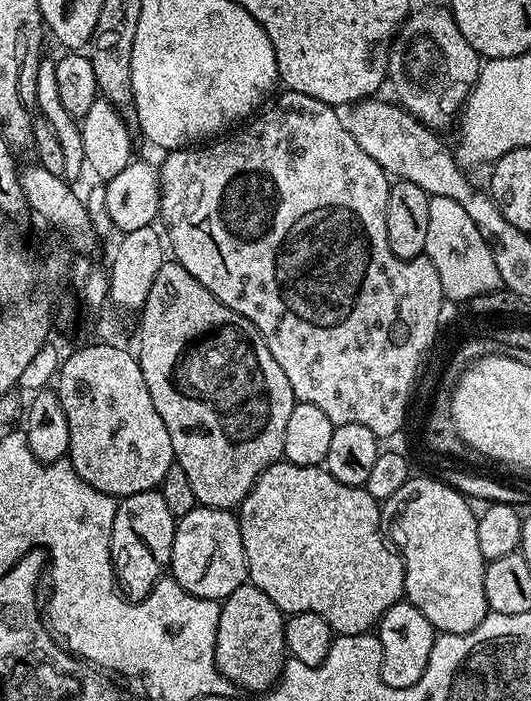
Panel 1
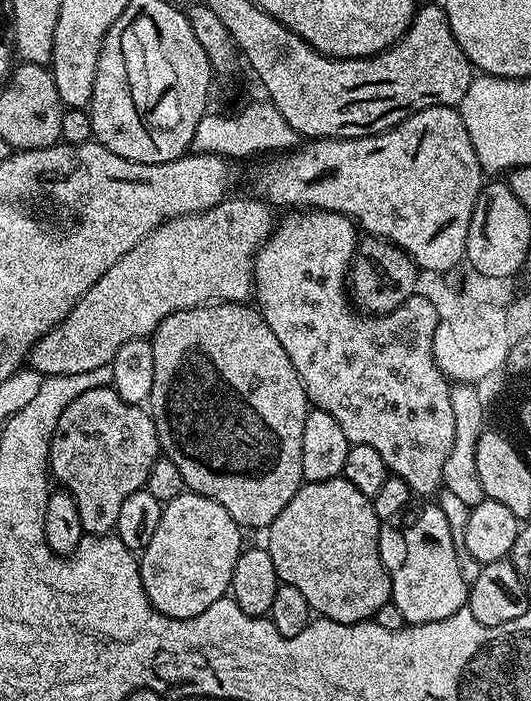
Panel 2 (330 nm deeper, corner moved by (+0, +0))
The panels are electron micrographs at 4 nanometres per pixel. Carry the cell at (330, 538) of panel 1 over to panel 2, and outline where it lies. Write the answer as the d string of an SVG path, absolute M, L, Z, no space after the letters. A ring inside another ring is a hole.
M343 475L335 476L332 480L301 484L294 494L294 498L290 498L290 502L286 502L282 514L278 514L278 518L274 518L274 522L266 530L266 536L268 536L266 547L270 554L270 562L274 562L277 581L280 584L289 584L297 588L305 596L306 602L312 607L313 613L317 617L343 624L362 624L371 621L376 612L382 610L382 606L389 604L392 598L392 578L389 569L387 567L384 569L384 560L380 557L380 528L382 528L382 522L378 518L378 514L374 514L374 506L370 497L361 494L356 487L350 486L350 482L344 479Z

